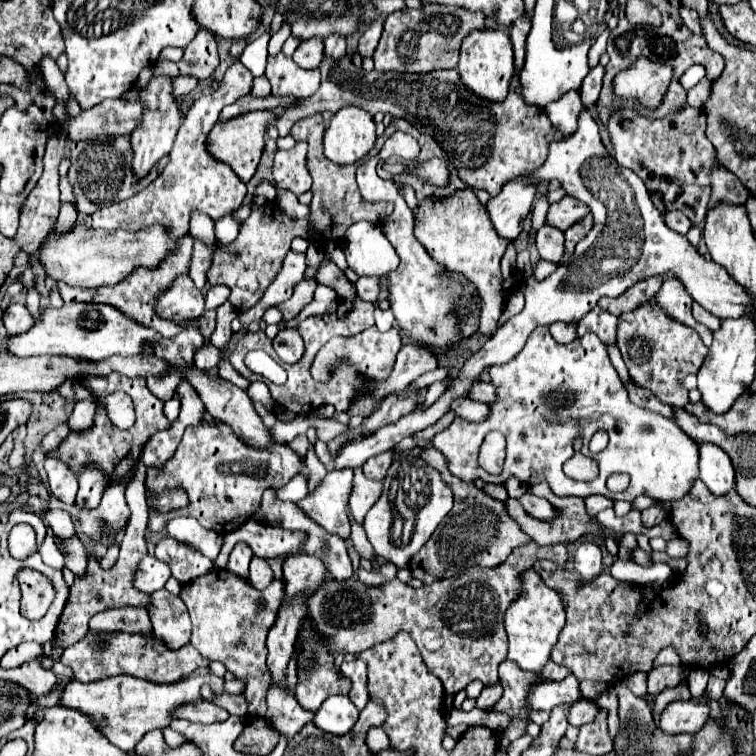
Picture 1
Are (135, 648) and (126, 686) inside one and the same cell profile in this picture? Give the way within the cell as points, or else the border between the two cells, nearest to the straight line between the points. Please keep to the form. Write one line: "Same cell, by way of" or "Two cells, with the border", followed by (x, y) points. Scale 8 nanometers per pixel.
Two cells, with the border (73, 678), (82, 683), (93, 683), (103, 681), (108, 677), (129, 675), (159, 684), (170, 684), (185, 678)

